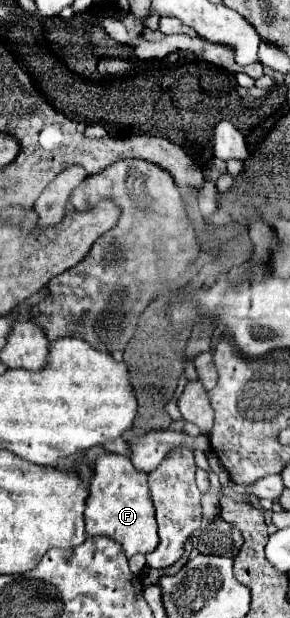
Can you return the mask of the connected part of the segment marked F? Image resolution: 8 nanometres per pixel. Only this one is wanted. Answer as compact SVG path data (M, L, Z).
M105 454L95 462L95 472L89 484L89 498L85 508L85 526L87 536L109 536L121 544L127 558L135 554L153 552L159 544L157 522L153 502L149 498L147 474L135 470L127 456Z

